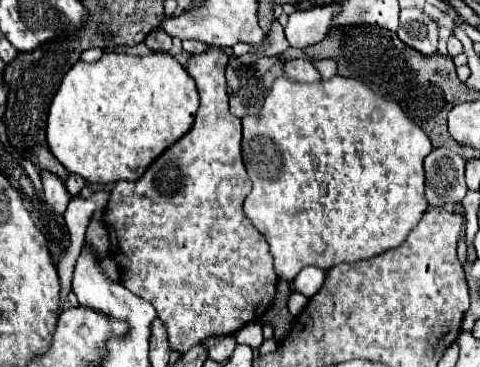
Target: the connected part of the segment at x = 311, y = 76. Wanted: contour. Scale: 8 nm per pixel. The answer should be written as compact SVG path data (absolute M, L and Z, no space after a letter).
M297 58L297 60L287 60L283 64L283 70L289 78L297 80L297 82L319 82L321 76L319 72L313 68L313 64L305 58Z

